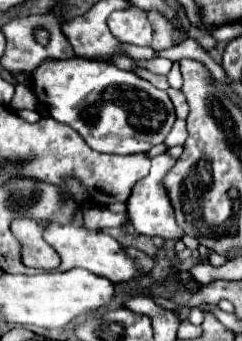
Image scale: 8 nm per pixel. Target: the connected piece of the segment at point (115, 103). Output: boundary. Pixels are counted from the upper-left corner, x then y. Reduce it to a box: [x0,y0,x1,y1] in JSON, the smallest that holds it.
[30,58,176,154]

